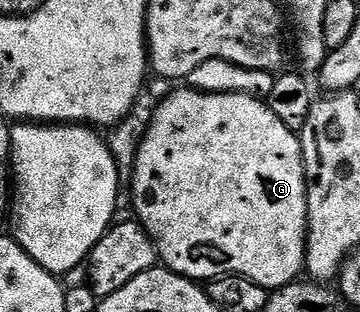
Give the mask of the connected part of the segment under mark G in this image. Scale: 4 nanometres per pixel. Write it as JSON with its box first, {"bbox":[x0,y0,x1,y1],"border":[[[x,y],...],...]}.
{"bbox":[130,86,308,290],"border":[[[187,86],[177,88],[180,88],[177,92],[172,92],[159,101],[153,120],[150,121],[144,140],[137,151],[130,183],[132,189],[130,208],[135,219],[152,239],[159,263],[169,268],[171,272],[177,272],[178,275],[187,276],[189,280],[197,282],[207,282],[215,280],[218,276],[231,274],[246,278],[269,290],[285,288],[299,277],[296,276],[299,272],[305,271],[304,259],[308,256],[308,179],[299,135],[291,132],[286,122],[282,122],[282,118],[278,118],[278,114],[274,114],[274,110],[270,110],[265,101],[253,96],[196,92]]]}

